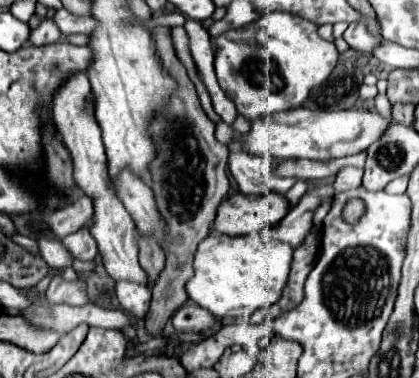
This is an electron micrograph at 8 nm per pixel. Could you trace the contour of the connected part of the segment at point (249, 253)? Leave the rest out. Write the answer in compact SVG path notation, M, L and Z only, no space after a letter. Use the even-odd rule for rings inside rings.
M260 234L250 236L208 236L200 242L194 256L194 276L186 284L188 296L216 318L244 318L248 320L256 310L278 302L288 282L292 268L292 246L272 242Z

